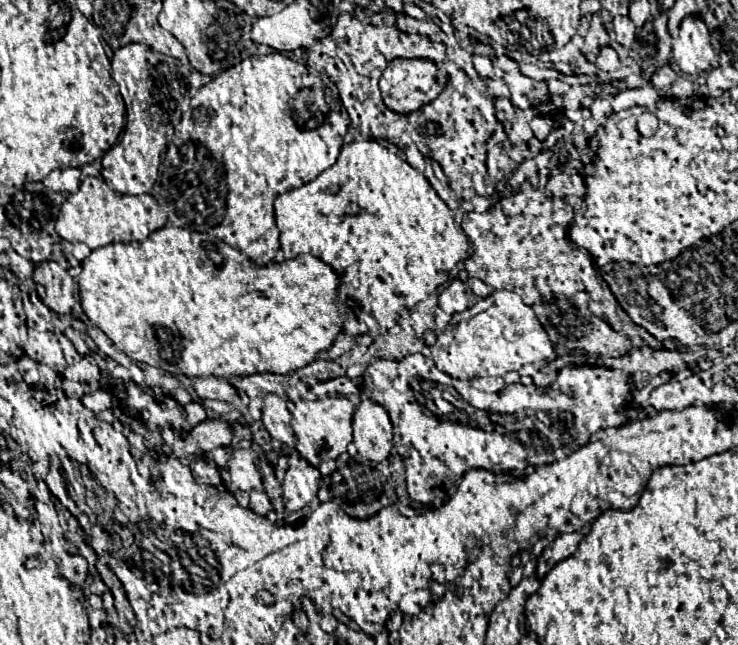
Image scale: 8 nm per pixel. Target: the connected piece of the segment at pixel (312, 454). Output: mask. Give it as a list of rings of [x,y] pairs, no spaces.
[[[320,398],[320,400],[300,400],[290,410],[290,428],[298,438],[296,454],[304,456],[312,466],[320,460],[332,460],[346,450],[352,440],[352,418],[354,406],[346,398]]]

